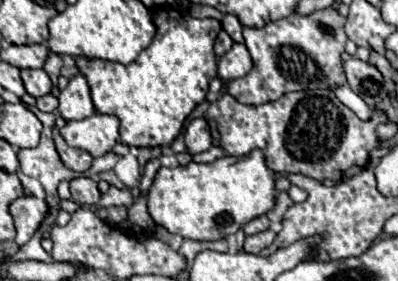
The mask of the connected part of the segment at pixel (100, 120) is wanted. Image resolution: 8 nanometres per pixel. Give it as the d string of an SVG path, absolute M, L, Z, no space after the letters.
M94 113L92 117L80 121L68 121L60 135L72 147L88 151L92 157L100 157L108 153L118 141L118 125L120 121L114 115Z

